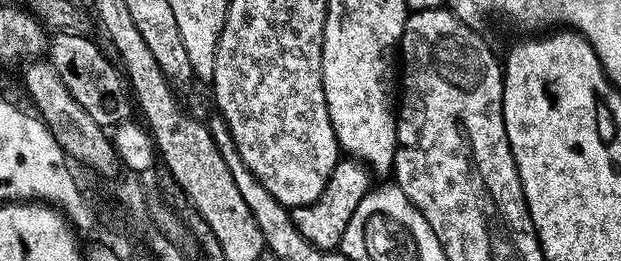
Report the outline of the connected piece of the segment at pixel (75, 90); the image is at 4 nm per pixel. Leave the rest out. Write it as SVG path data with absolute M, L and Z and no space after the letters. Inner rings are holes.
M53 32L48 42L46 63L52 67L54 74L58 74L62 86L66 86L70 92L70 98L74 98L74 102L78 102L78 106L82 106L90 118L94 118L101 126L112 126L129 119L133 115L134 104L127 91L120 92L121 77L120 80L116 77L111 62L100 53L94 41L92 38ZM115 100L116 108L108 108Z

